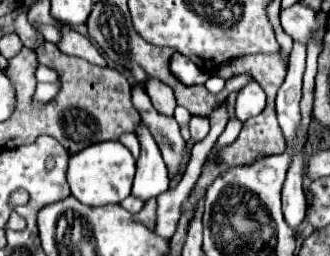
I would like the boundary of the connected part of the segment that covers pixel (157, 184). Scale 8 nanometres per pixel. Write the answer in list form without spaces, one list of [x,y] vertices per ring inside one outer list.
[[[140,125],[136,135],[140,139],[142,153],[140,153],[140,159],[136,163],[138,167],[136,167],[132,195],[146,203],[148,199],[164,193],[168,189],[170,179],[168,179],[168,169],[162,161],[160,149],[158,149],[154,137],[148,133],[148,129],[144,125]]]

